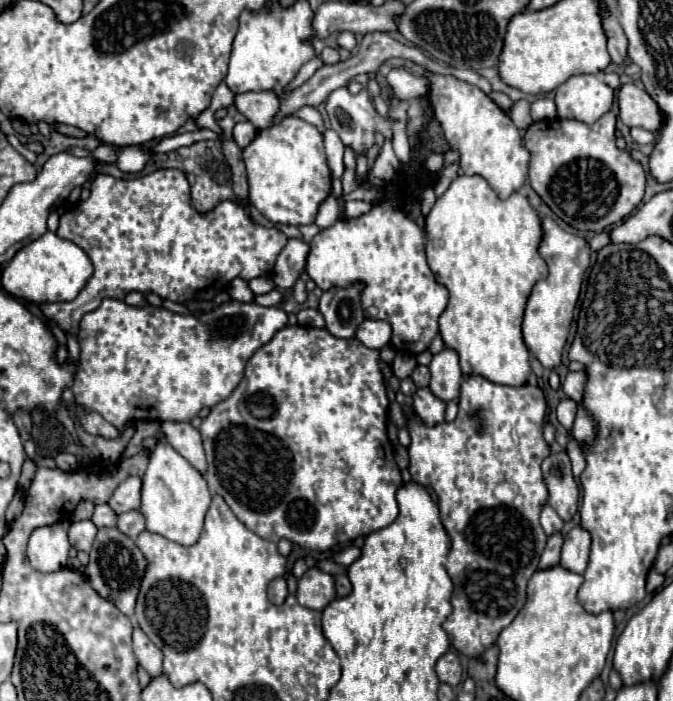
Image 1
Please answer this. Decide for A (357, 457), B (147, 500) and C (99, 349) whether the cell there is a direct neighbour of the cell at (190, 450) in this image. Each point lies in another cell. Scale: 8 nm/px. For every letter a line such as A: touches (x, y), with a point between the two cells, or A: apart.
A: touches (204, 450)
B: touches (184, 458)
C: touches (175, 421)

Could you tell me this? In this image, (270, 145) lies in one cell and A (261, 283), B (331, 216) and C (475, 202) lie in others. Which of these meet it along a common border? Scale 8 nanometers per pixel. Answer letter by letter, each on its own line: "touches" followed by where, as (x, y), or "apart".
A: apart
B: touches (320, 205)
C: apart

